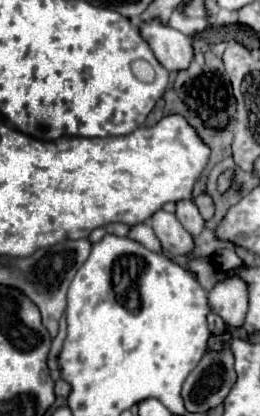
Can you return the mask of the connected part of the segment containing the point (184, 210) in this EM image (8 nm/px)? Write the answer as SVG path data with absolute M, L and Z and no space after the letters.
M180 200L176 202L176 218L180 220L180 224L192 234L192 236L198 236L204 228L204 220L198 212L198 208L194 206L192 200Z

